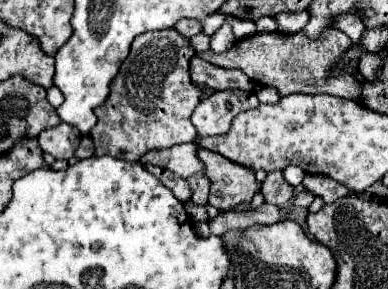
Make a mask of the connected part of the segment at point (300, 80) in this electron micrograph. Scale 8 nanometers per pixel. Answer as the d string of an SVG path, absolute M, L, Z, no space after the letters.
M325 30L315 40L311 40L303 32L299 34L281 34L281 32L263 34L261 32L261 34L253 34L253 36L237 40L233 48L223 54L215 54L207 50L207 52L199 52L197 56L221 68L239 68L253 82L259 82L261 86L277 88L281 96L287 96L293 92L331 94L331 96L341 96L341 98L359 102L361 80L355 74L341 74L339 78L329 76L333 62L339 60L339 56L345 52L345 48L349 48L349 44L351 44L349 36L337 30Z

